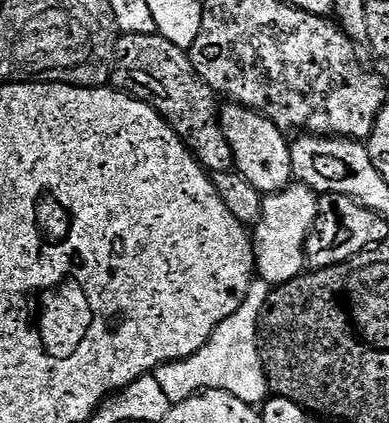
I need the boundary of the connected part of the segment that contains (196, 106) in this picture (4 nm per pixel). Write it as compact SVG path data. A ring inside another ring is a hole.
M122 34L117 41L117 55L113 59L111 83L117 90L127 93L133 99L151 105L151 109L158 111L169 122L171 129L175 129L175 133L179 133L179 137L185 142L185 148L197 158L197 162L206 171L216 173L234 170L231 145L227 145L227 137L223 137L223 129L221 128L219 96L217 92L211 90L207 81L203 81L203 77L199 77L199 73L195 73L186 48L171 45L171 41L167 41L167 37L158 34Z

